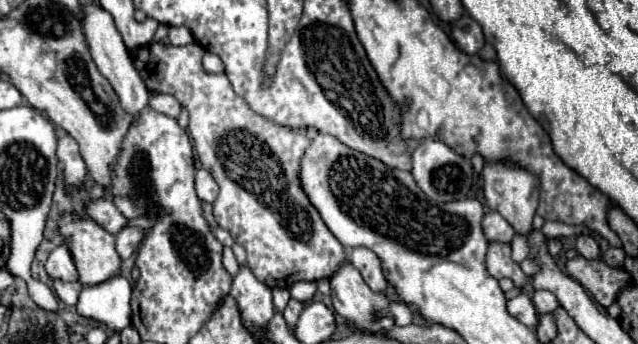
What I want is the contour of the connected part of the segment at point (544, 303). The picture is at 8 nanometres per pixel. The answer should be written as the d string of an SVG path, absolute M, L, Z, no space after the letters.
M535 291L535 295L533 295L533 303L535 303L535 309L537 309L537 313L539 314L539 320L545 313L551 313L553 309L559 307L555 295L549 293L549 291Z

